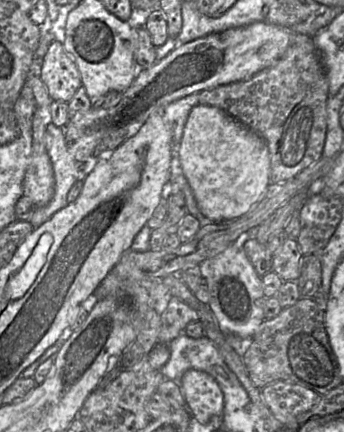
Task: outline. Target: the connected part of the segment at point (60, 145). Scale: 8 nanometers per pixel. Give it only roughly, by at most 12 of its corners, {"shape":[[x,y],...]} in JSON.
{"shape":[[49,124],[45,147],[55,191],[33,208],[37,228],[67,206],[67,195],[88,176],[68,150],[62,128]]}

